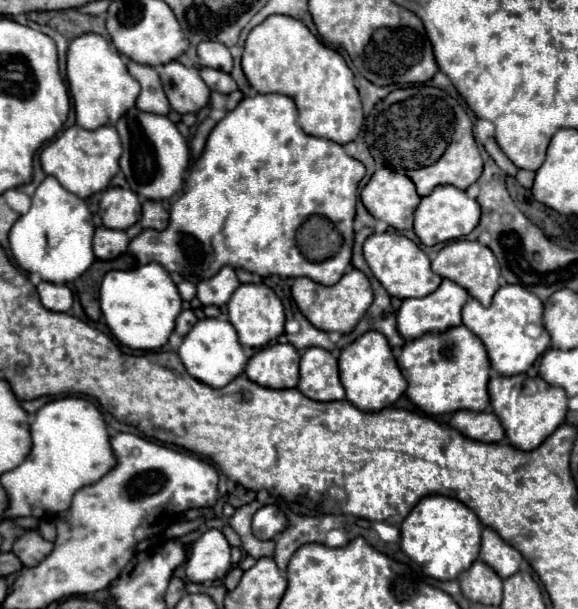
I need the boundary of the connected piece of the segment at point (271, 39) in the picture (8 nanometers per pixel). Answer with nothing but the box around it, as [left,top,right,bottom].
[242,16,364,144]

